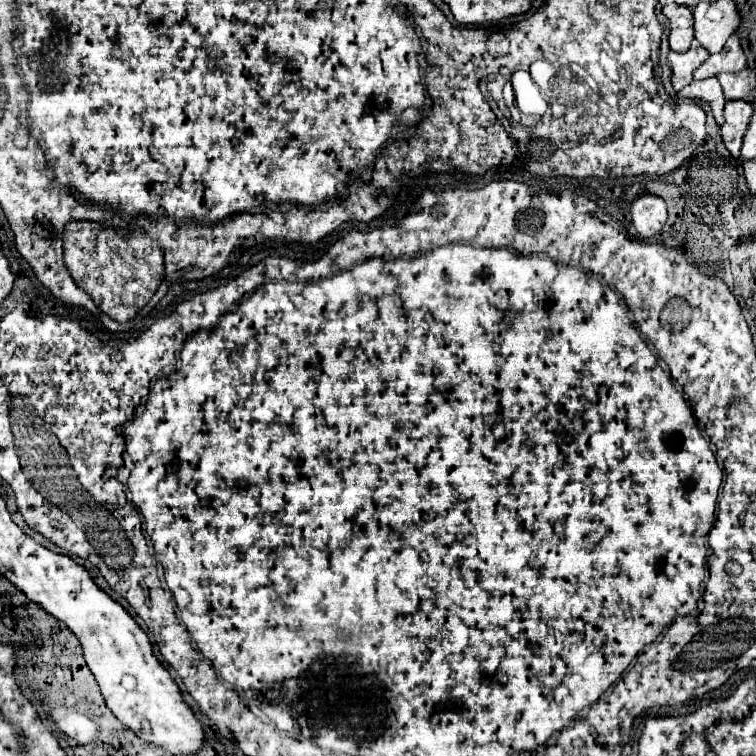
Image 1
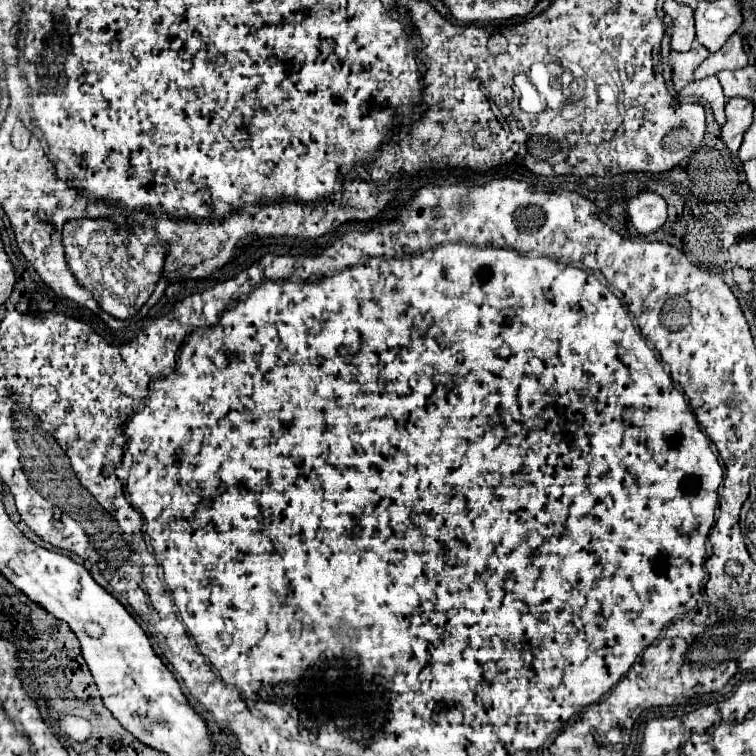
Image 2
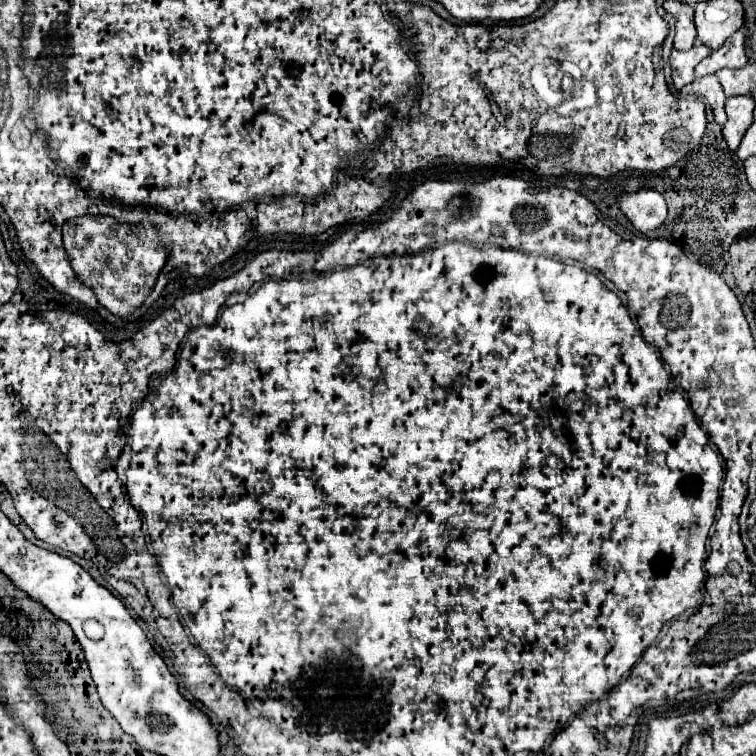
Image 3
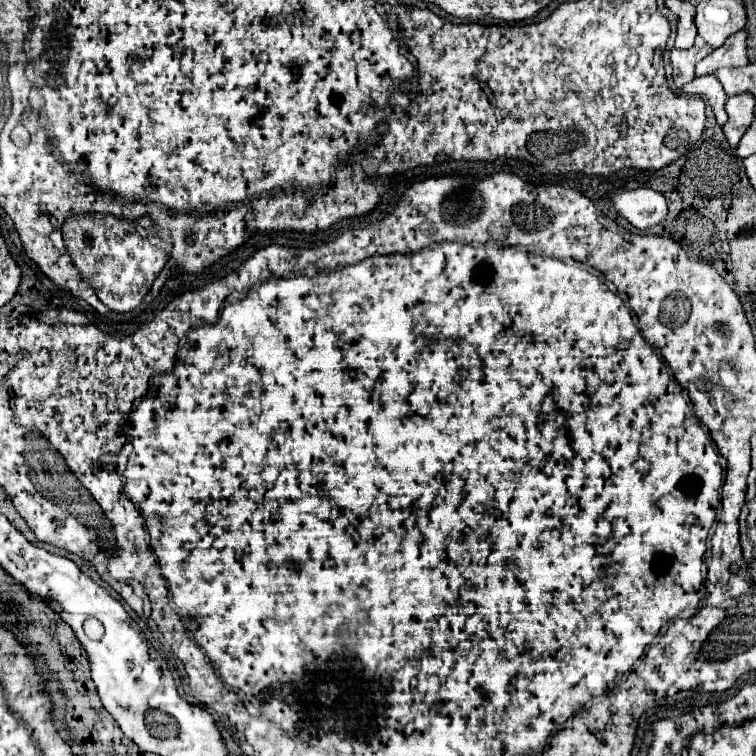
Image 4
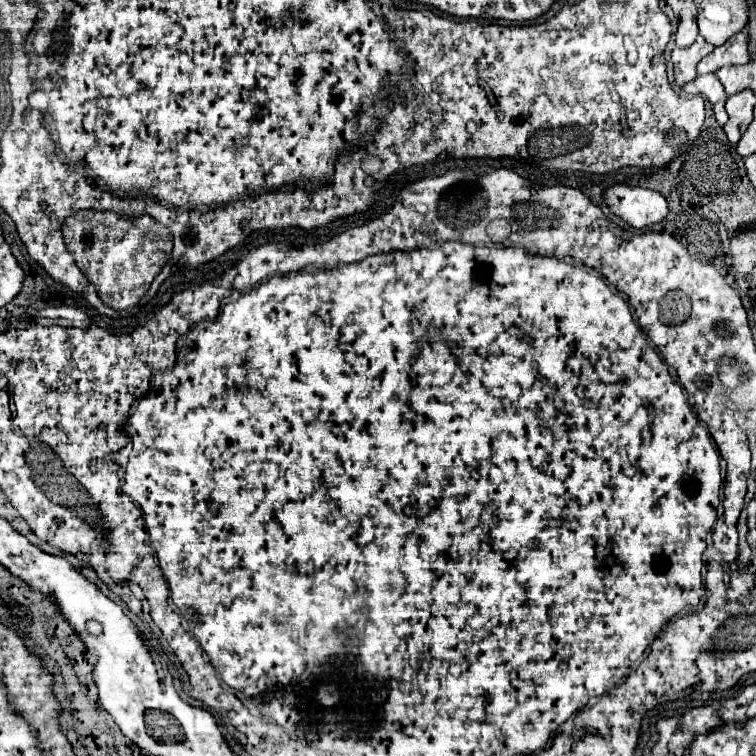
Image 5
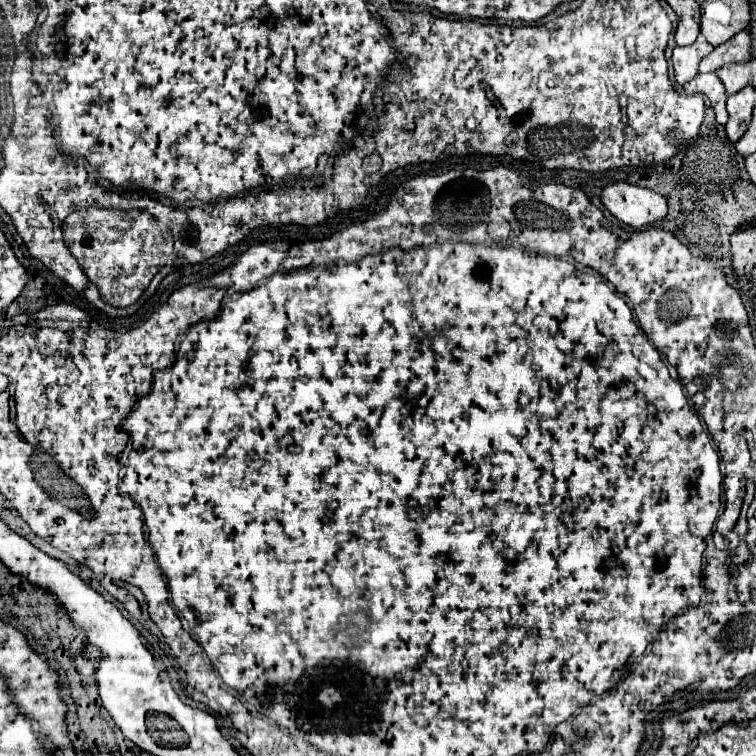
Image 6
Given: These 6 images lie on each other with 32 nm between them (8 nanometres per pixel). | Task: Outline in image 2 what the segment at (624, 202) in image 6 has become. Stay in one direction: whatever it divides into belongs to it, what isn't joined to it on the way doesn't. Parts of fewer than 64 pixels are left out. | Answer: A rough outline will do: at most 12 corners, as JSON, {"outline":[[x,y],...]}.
{"outline":[[654,192],[628,200],[638,234],[648,236],[666,222],[666,202]]}

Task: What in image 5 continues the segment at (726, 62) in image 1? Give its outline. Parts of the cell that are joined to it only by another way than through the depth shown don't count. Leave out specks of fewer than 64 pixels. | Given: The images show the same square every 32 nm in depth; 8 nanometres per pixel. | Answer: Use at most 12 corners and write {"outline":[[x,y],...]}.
{"outline":[[748,30],[698,62],[698,74],[748,64]]}

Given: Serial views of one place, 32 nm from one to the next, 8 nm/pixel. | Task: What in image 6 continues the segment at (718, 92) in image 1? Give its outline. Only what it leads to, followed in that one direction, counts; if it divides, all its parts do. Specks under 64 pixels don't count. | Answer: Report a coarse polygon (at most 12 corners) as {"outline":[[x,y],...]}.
{"outline":[[698,74],[686,94],[708,96],[716,120],[728,122],[726,90],[716,74]]}

